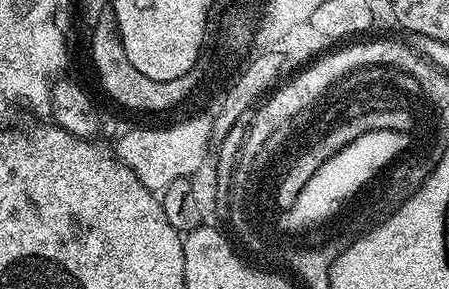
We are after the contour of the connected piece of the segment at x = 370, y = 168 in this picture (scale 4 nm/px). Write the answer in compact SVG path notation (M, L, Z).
M368 131L364 135L360 135L360 139L352 139L352 143L348 143L342 150L336 151L312 175L312 178L308 179L308 183L304 185L304 189L300 191L296 201L277 214L279 229L288 233L311 230L310 221L314 222L316 215L324 213L332 205L334 199L338 200L340 197L343 200L346 193L350 193L350 189L358 191L360 187L367 185L370 173L374 173L374 169L378 169L378 165L382 165L382 161L390 161L390 157L394 157L394 153L398 153L398 149L402 149L402 145L406 145L406 141L402 141L402 137L398 137L398 131Z

